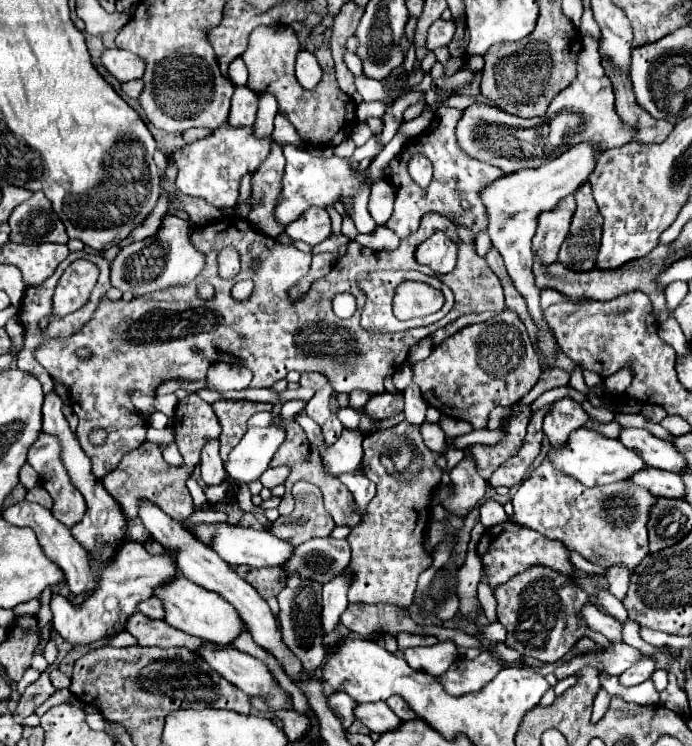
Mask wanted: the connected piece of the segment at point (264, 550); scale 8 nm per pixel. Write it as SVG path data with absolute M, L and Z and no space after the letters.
M212 523L212 525L194 525L188 527L194 531L196 537L200 535L216 535L212 549L232 567L238 565L250 565L250 567L284 567L288 563L288 559L294 555L294 547L290 543L284 543L282 539L278 539L276 535L272 535L270 531L256 531L250 527L242 527L242 525L228 525L228 523Z

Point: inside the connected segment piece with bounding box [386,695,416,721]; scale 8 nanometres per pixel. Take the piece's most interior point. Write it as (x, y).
(401, 709)

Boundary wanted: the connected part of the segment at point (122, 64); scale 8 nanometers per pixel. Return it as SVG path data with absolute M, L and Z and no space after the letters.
M106 49L102 53L102 63L122 83L132 79L142 79L146 69L146 63L142 57L122 49Z

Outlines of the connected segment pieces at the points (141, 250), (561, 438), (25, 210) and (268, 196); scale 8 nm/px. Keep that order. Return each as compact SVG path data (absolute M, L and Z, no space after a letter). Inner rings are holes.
M164 215L162 229L156 235L122 247L118 257L110 263L112 287L120 291L130 291L134 293L134 297L142 297L160 291L162 287L190 283L204 269L204 255L196 251L196 247L192 247L188 239L192 227L192 221L184 221L176 215ZM154 277L158 277L158 283L154 281Z
M566 397L552 403L552 411L544 417L544 433L552 447L560 449L568 441L570 433L584 427L588 413L574 399Z
M34 193L28 201L18 205L10 219L10 241L20 245L40 243L68 243L66 229L52 209L44 193Z
M272 143L270 155L262 165L252 177L252 195L250 195L252 209L248 213L248 221L256 231L276 239L284 231L274 221L274 215L272 215L276 207L276 199L280 195L282 177L284 177L284 155L278 143Z

